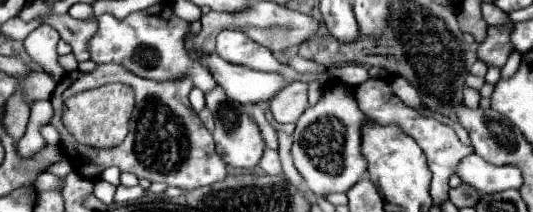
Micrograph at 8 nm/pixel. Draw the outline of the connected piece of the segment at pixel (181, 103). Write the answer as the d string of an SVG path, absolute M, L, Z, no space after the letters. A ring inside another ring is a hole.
M108 63L108 65L98 65L96 71L92 73L82 73L74 71L62 77L62 81L56 85L54 95L52 95L52 105L54 105L54 117L52 125L60 131L62 135L62 149L72 163L74 171L88 179L98 179L100 173L106 167L120 167L122 171L130 171L136 177L146 177L148 181L164 181L166 185L180 187L180 189L196 189L204 185L212 185L216 181L222 181L226 177L226 165L224 161L216 155L214 151L214 141L210 131L204 127L200 121L198 113L190 107L188 101L188 91L192 91L194 83L190 77L174 79L174 81L150 81L136 77L134 73L128 73L120 65ZM106 83L126 83L134 89L136 95L136 107L134 115L130 119L130 133L126 139L114 147L90 147L90 145L80 145L72 133L66 131L62 123L62 103L78 95L82 91L106 85Z

